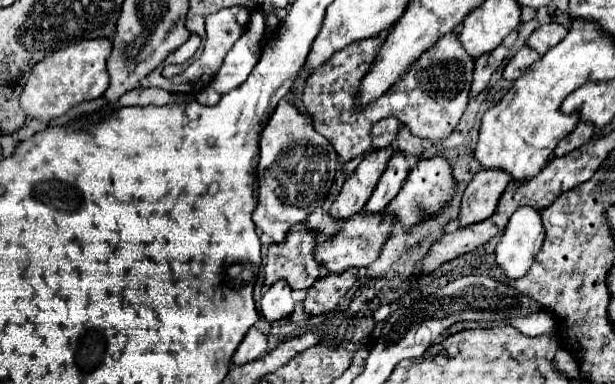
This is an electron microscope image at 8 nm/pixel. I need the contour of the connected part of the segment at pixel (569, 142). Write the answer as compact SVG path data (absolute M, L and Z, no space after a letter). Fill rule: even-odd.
M582 121L576 125L576 129L566 135L554 149L554 155L556 157L562 157L562 155L568 155L570 151L578 149L582 143L586 143L590 137L594 135L594 129L590 129L590 125L582 125Z

